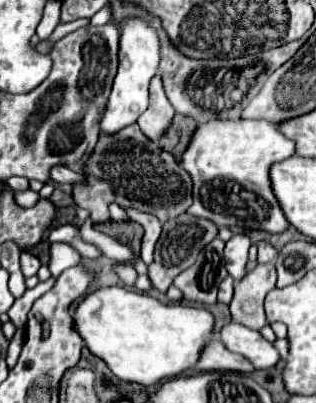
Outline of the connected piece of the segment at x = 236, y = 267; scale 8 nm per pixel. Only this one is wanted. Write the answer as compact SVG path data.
M234 234L224 248L226 258L226 270L228 274L238 282L246 276L246 260L248 260L248 248L250 248L250 236L248 234Z

